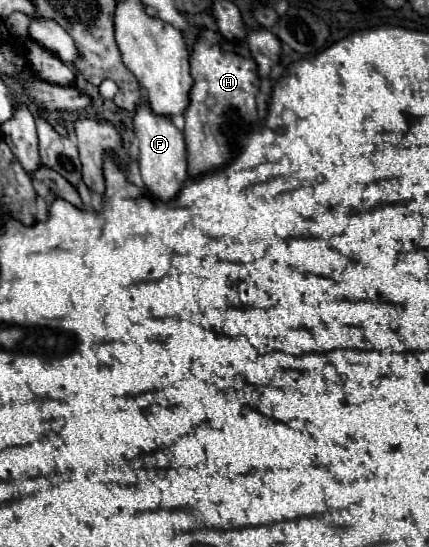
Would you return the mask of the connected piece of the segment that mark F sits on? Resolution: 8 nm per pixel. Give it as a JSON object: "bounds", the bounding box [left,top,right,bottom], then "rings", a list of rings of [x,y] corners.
{"bounds":[133,101,189,203],"rings":[[[145,101],[139,105],[133,123],[135,123],[135,133],[139,137],[139,167],[141,167],[143,183],[155,199],[167,203],[179,195],[185,181],[189,179],[183,133],[171,123],[169,117],[153,115]]]}

